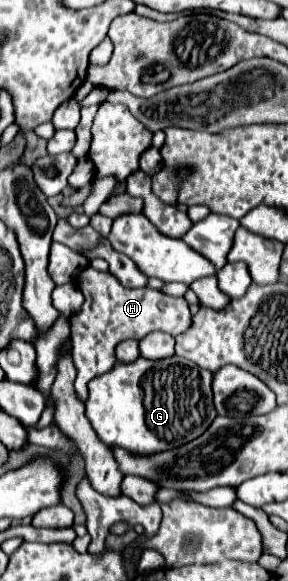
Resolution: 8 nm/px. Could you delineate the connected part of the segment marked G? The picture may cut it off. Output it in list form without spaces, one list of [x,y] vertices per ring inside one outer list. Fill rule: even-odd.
[[[176,354],[164,360],[146,360],[140,356],[128,364],[116,362],[110,372],[96,376],[88,384],[90,394],[88,400],[84,402],[86,418],[90,420],[98,438],[108,446],[120,444],[130,452],[162,452],[164,448],[176,448],[206,432],[208,424],[212,424],[212,420],[216,418],[210,382],[212,382],[212,372],[198,368],[190,360]]]

